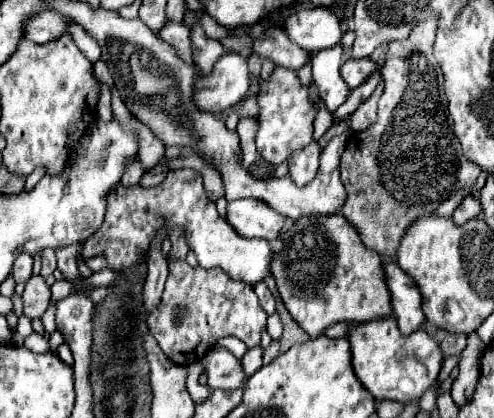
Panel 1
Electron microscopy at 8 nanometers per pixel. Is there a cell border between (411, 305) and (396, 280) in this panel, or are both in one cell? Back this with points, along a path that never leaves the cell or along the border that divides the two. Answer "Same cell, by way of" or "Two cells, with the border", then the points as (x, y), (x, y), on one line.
Same cell, by way of (403, 293)

